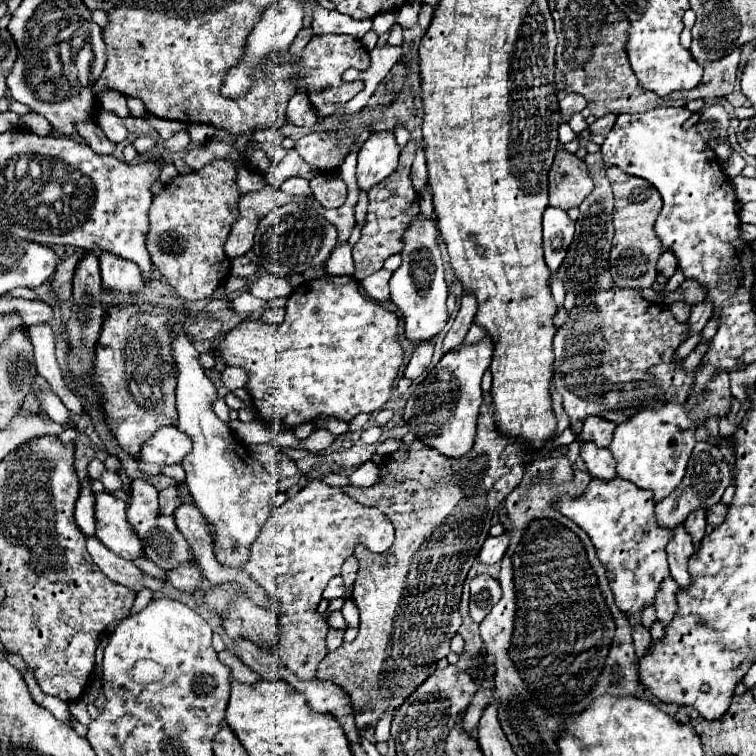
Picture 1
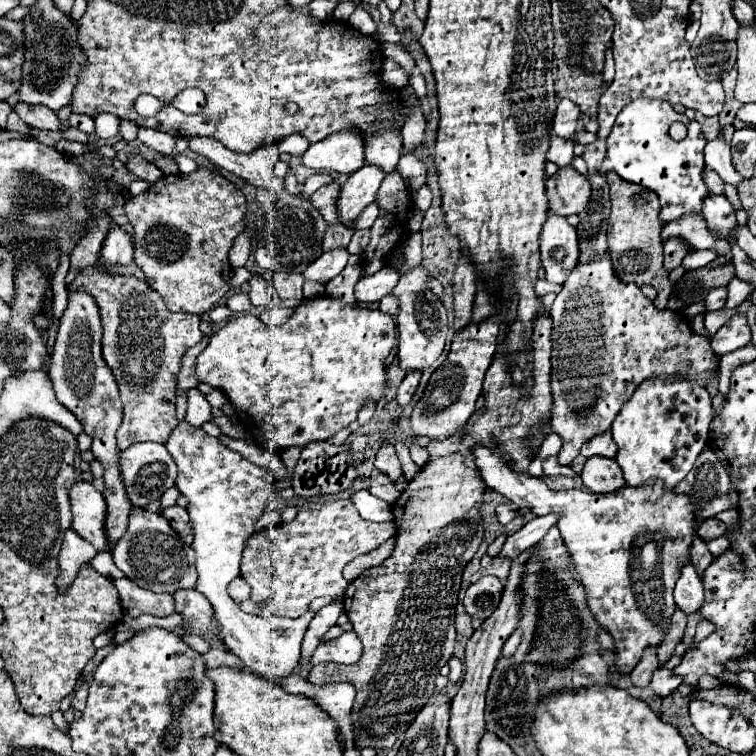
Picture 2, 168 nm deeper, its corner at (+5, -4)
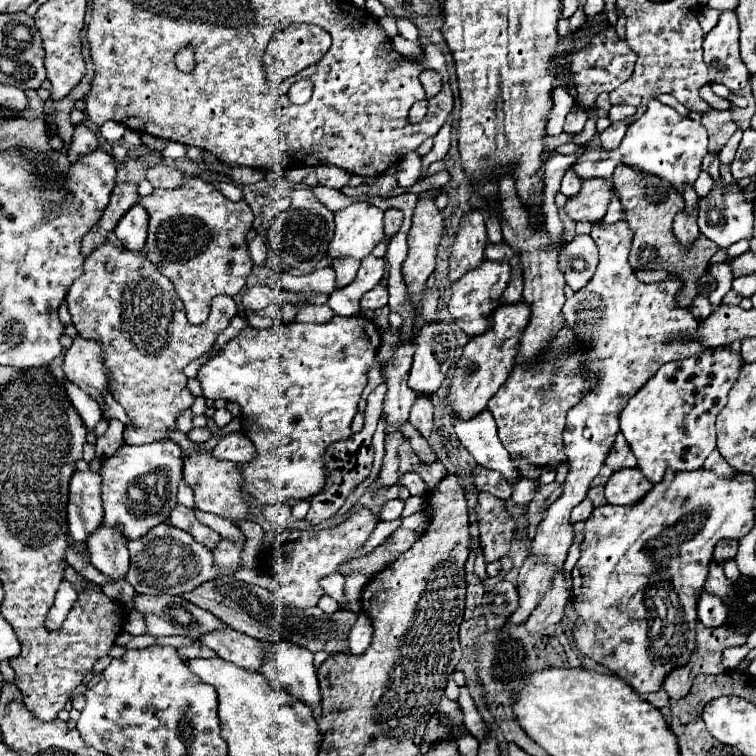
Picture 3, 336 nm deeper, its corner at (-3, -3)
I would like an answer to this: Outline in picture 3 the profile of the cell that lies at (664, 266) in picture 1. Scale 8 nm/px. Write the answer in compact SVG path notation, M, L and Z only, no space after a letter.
M685 212L677 214L675 222L673 222L673 234L677 238L677 242L683 248L689 248L697 236L699 236L699 228L697 228L697 216L685 216Z

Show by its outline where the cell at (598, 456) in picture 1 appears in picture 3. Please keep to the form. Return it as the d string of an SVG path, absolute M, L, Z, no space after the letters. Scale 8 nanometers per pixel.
M623 468L609 476L605 484L605 498L609 504L633 504L651 490L651 482L637 468Z

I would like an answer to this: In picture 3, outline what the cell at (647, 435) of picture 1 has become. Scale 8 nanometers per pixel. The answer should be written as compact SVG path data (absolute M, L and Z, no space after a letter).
M707 348L705 354L663 364L657 374L627 402L621 412L621 432L637 458L639 470L649 482L661 482L667 468L691 472L703 466L705 458L715 450L715 418L721 412L721 406L725 406L725 398L737 380L741 366L741 356L731 354L729 348Z

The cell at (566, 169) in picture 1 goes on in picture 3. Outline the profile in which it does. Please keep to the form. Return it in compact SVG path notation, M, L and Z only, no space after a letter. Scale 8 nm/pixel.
M583 180L581 190L567 198L565 212L571 220L601 222L611 200L611 182L609 180Z

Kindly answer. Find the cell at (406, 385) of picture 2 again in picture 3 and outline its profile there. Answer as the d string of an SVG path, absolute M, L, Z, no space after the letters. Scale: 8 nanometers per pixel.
M419 394L411 406L409 412L409 422L423 434L423 438L429 436L433 428L433 404L427 394Z

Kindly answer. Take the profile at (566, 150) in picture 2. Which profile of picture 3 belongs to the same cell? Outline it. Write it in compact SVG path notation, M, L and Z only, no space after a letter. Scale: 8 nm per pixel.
M569 166L567 172L565 172L565 176L563 176L563 180L561 180L561 192L569 198L569 196L573 196L573 194L579 192L579 184L581 184L581 178L573 170L573 166Z

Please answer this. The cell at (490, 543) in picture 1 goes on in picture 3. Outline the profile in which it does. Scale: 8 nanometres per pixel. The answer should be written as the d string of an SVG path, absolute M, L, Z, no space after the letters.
M585 498L581 504L577 504L577 506L573 508L573 512L571 512L571 522L575 524L575 522L581 522L581 520L589 518L591 510L593 510L593 504L591 504L591 500Z

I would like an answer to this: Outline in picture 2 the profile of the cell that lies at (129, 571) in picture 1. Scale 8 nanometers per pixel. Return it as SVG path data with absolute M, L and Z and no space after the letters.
M127 577L115 579L113 583L119 591L123 611L129 617L139 617L143 613L149 613L155 617L169 617L175 613L175 603L173 603L171 595L157 595L157 593L151 593L147 589L139 589Z

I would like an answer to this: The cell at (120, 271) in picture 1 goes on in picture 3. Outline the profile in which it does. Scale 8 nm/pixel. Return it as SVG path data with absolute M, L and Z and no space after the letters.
M135 204L117 224L115 236L121 246L133 252L141 252L147 238L147 212L139 204Z

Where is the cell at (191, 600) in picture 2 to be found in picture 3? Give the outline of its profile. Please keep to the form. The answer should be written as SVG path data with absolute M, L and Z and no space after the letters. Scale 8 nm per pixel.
M223 626L219 630L201 634L199 642L215 650L219 658L259 672L259 664L263 660L263 648L255 638L249 638L233 630L231 626Z

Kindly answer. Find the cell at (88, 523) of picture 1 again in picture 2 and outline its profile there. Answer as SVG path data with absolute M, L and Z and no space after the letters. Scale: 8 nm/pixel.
M75 531L65 533L61 553L59 553L59 577L57 577L59 593L67 591L67 587L73 583L75 575L79 573L79 569L85 567L89 559L93 559L93 555L97 555L97 549L93 549L89 541L77 537Z

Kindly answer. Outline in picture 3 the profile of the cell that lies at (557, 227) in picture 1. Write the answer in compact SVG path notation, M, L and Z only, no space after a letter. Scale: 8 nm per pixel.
M577 234L571 242L563 242L559 250L559 270L573 290L579 290L589 282L595 266L597 246L589 234Z

